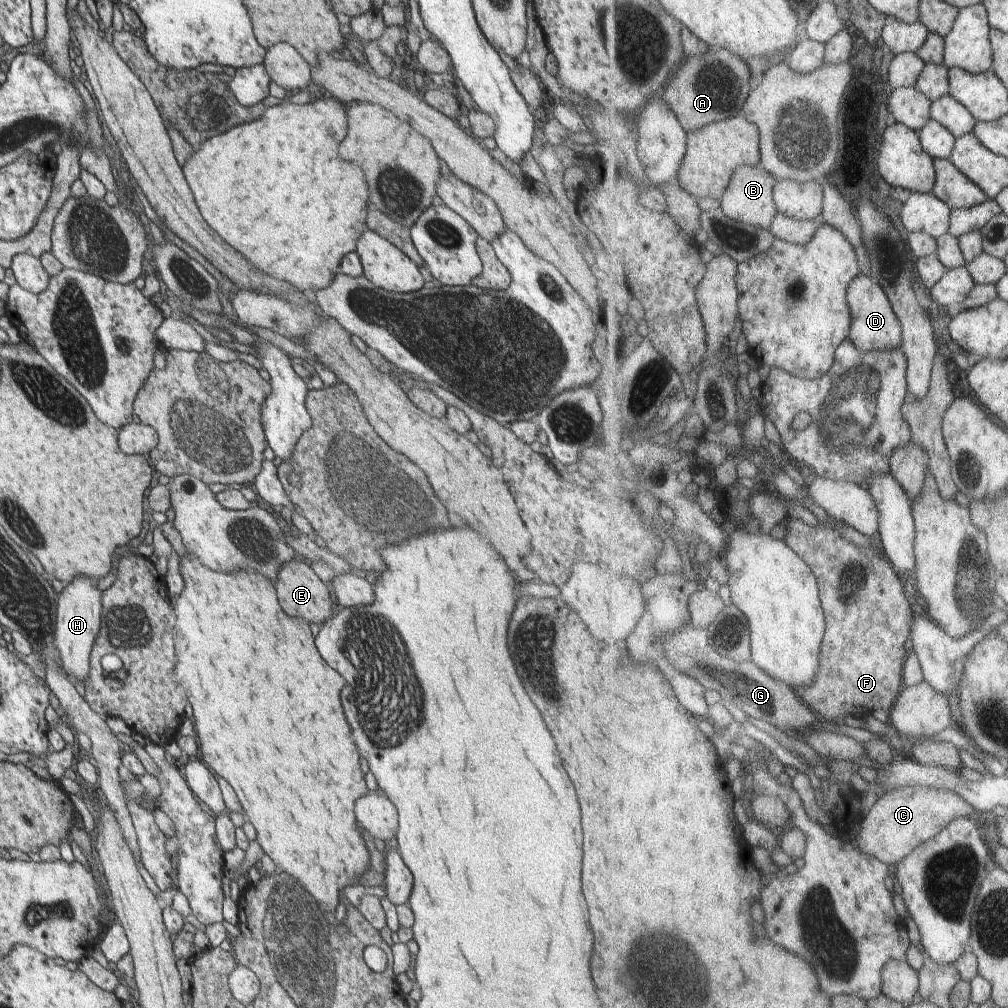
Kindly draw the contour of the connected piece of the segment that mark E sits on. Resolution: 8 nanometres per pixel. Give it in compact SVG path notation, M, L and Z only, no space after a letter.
M298 557L292 560L292 562L284 564L278 570L278 576L276 576L276 582L274 584L277 600L287 616L304 618L310 624L323 625L337 611L332 598L330 598L330 592L326 584L316 576L310 563L305 559Z

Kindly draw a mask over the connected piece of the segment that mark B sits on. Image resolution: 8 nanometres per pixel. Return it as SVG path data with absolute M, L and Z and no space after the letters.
M763 165L740 167L734 176L731 188L726 192L724 199L720 200L722 208L734 220L770 228L776 216L781 213L775 198L775 189L779 182L779 178L768 172L768 168Z

